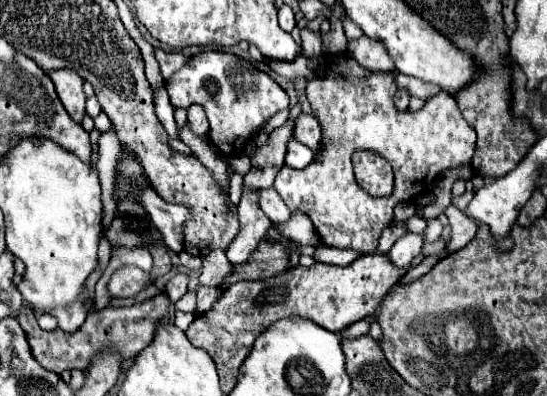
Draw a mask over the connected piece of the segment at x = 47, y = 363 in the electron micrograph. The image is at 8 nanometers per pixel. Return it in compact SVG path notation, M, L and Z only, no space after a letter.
M158 293L152 299L136 303L132 307L118 307L118 309L108 307L98 313L92 311L90 317L86 317L82 329L78 329L76 333L62 333L62 329L54 331L40 329L36 323L36 315L26 305L22 305L22 309L18 311L18 323L26 333L26 341L30 341L30 351L34 353L34 359L44 369L50 369L60 375L62 371L72 371L72 369L86 371L90 367L90 361L94 361L98 353L106 353L106 349L118 349L118 353L122 353L122 359L138 355L152 341L156 323L164 319L168 305L170 299L164 293Z

